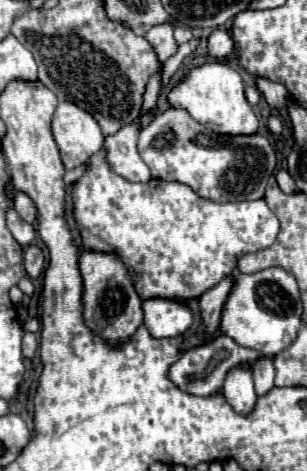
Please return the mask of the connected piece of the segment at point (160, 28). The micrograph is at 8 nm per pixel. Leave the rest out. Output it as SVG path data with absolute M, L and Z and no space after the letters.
M156 25L152 29L152 41L150 45L154 47L158 59L164 63L168 57L172 57L178 51L178 43L174 39L174 27L172 25Z

